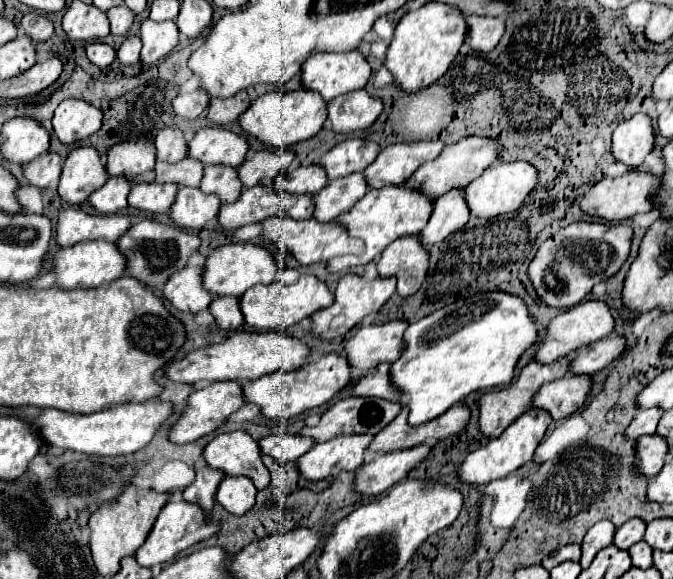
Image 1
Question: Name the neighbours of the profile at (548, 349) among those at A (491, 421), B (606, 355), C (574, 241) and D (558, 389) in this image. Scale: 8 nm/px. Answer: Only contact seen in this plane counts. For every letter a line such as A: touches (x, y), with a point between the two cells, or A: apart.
A: touches (549, 362)
B: touches (590, 343)
C: touches (575, 304)
D: apart

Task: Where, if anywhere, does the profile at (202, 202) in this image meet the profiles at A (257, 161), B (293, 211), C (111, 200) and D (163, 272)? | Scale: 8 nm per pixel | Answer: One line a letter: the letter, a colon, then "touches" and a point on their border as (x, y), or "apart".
A: apart
B: touches (218, 213)
C: apart
D: touches (185, 229)

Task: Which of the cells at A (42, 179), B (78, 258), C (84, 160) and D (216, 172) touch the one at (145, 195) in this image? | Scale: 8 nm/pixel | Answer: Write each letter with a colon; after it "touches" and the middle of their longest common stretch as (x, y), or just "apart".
A: apart
B: apart
C: apart
D: apart

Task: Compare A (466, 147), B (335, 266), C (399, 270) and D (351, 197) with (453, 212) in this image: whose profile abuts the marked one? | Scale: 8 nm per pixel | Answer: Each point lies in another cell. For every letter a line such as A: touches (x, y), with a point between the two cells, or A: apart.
A: touches (448, 191)
B: touches (428, 219)
C: touches (420, 242)
D: apart

